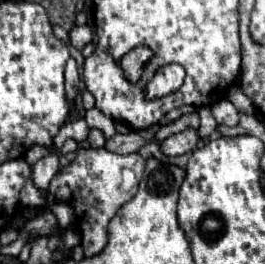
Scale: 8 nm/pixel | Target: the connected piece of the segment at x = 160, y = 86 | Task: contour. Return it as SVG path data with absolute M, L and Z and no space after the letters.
M166 65L152 77L152 81L146 87L146 95L150 97L168 95L176 91L182 85L182 81L184 81L184 69L178 65Z

